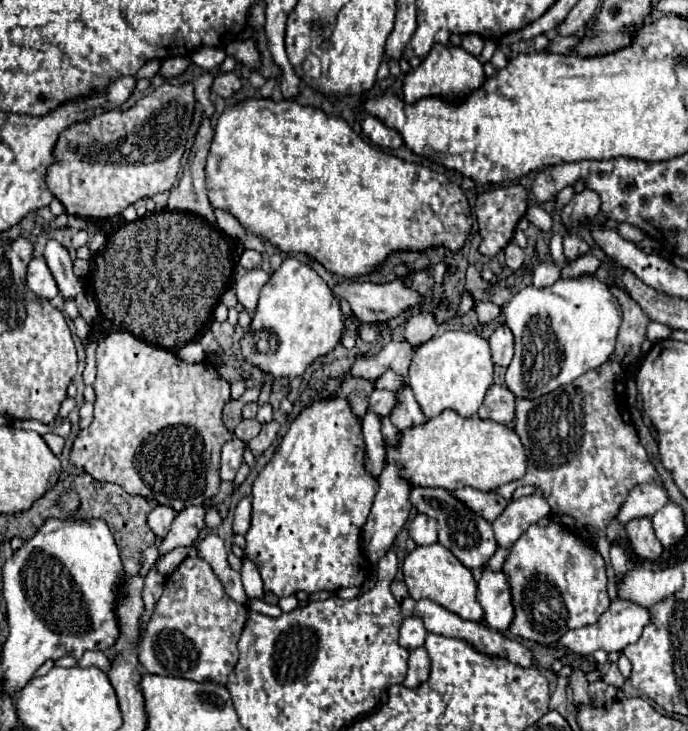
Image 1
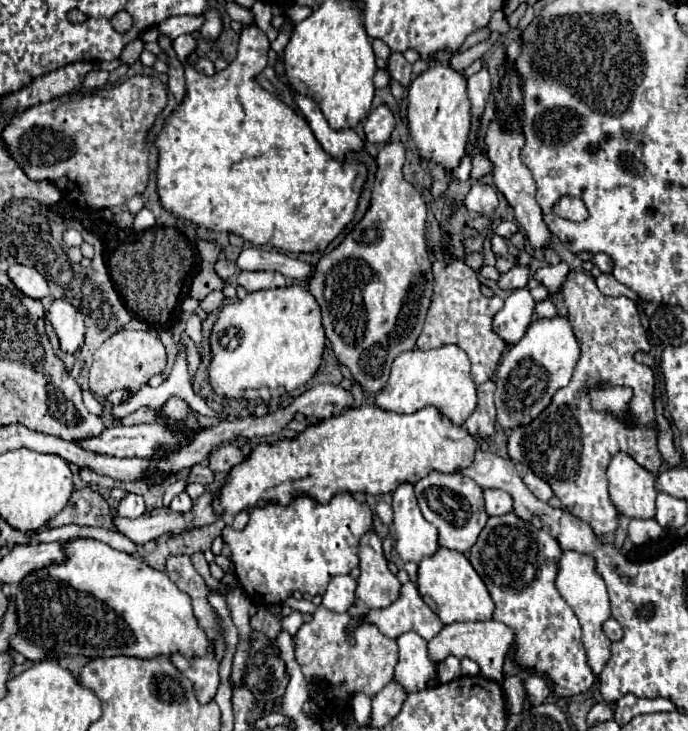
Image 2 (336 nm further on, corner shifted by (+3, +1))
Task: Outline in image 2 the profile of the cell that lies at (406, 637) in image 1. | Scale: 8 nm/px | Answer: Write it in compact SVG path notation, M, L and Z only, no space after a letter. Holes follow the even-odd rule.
M404 633L398 639L398 663L394 667L394 683L400 683L406 693L424 691L436 679L436 663L428 655L426 641L418 633Z

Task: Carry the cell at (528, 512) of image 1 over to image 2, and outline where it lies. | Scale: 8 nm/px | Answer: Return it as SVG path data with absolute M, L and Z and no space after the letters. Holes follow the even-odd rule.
M528 471L526 475L524 475L524 483L526 483L526 487L540 499L540 501L548 501L554 493L552 493L552 489L550 489L550 485L544 481L544 479L540 479L538 475L534 475L532 471Z

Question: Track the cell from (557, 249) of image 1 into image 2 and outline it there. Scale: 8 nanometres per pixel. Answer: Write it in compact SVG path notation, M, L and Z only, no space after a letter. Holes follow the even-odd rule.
M526 287L512 291L504 307L494 317L494 331L508 343L514 345L522 339L524 331L528 329L528 323L532 323L536 301L532 299L530 291Z

